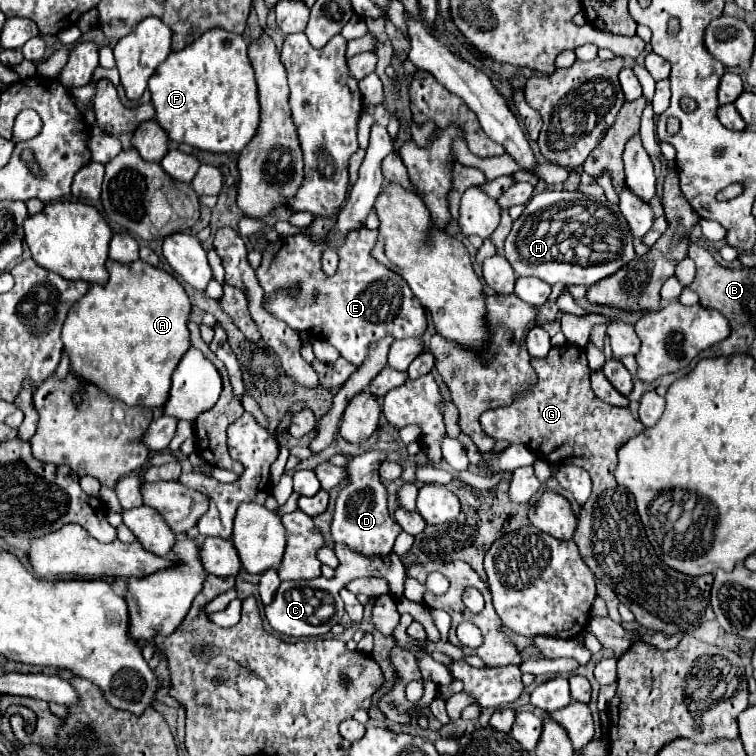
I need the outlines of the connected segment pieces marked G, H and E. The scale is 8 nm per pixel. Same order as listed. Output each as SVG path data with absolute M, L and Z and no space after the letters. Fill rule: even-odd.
M571 343L551 347L547 357L533 357L531 365L539 377L537 385L513 405L485 411L481 415L483 431L495 439L505 439L511 445L525 445L537 459L549 465L553 465L553 455L557 455L561 459L555 463L583 467L593 479L593 491L581 507L573 541L577 543L585 565L599 581L615 591L619 601L633 611L639 625L651 631L663 631L665 635L677 631L693 633L701 623L715 617L713 609L709 613L709 587L713 575L693 579L665 567L645 535L633 495L627 489L621 489L613 475L619 447L645 427L627 407L611 407L595 397L583 347Z
M565 189L543 191L531 197L505 239L503 255L519 277L533 275L549 285L563 283L567 287L591 287L637 257L633 249L633 233L619 211L619 205L609 203L605 197L595 199L581 191ZM561 233L575 233L575 237L579 233L577 243L571 245L569 251L561 251Z
M367 227L349 231L337 247L339 269L335 275L327 275L321 269L321 253L329 245L327 235L319 241L299 233L267 243L263 249L263 261L257 269L259 285L269 297L267 311L283 319L291 329L331 343L341 357L353 365L361 365L369 343L385 335L393 335L395 339L421 337L427 327L425 309L411 293L407 281L385 265L379 265L371 255L377 235L377 229ZM295 283L303 285L299 297L291 299L287 295L273 295L279 287L289 287ZM315 291L317 297L313 295Z

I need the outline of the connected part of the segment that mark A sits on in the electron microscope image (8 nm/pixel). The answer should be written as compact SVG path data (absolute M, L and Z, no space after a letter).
M107 261L109 281L107 285L91 285L89 293L73 305L69 317L65 319L61 341L63 351L71 361L71 371L75 377L95 385L107 397L119 399L125 405L141 405L149 409L161 409L169 399L171 375L179 359L189 349L189 329L187 319L191 313L191 303L181 283L159 267L135 261L133 265L121 265Z

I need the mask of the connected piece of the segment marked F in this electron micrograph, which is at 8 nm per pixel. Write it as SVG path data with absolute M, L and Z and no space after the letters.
M209 29L185 49L173 51L149 79L149 91L153 107L157 111L157 123L167 131L173 143L187 143L191 147L213 153L239 153L257 131L257 85L247 55L247 43L237 33L225 29Z

